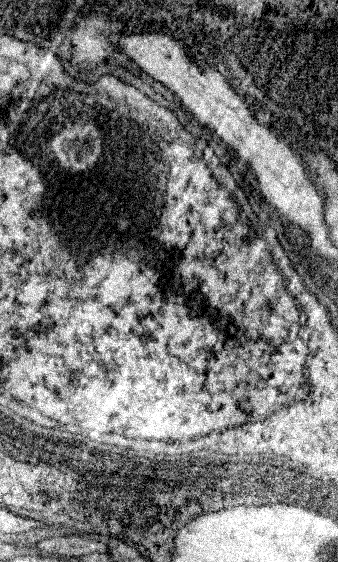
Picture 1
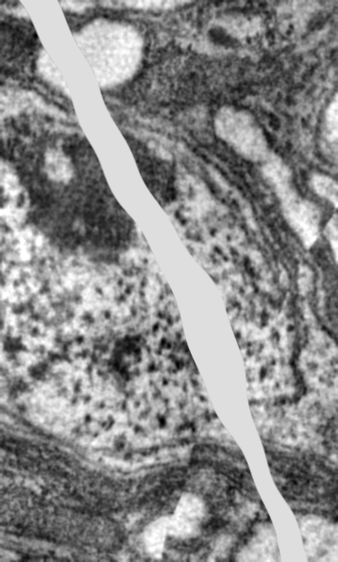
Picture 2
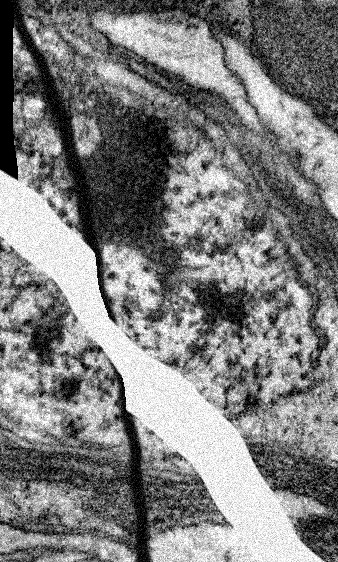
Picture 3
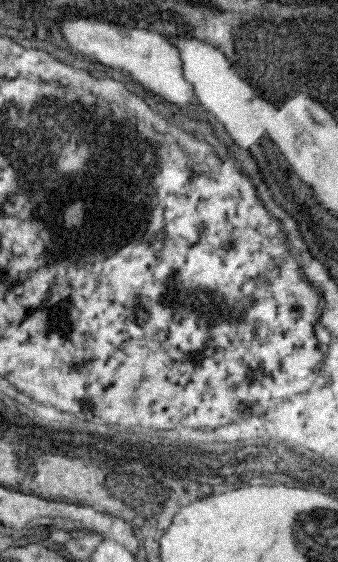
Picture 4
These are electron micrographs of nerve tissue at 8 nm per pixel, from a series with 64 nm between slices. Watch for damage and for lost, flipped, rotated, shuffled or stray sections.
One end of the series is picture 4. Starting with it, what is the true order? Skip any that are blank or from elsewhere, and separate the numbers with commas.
4, 3, 1, 2

